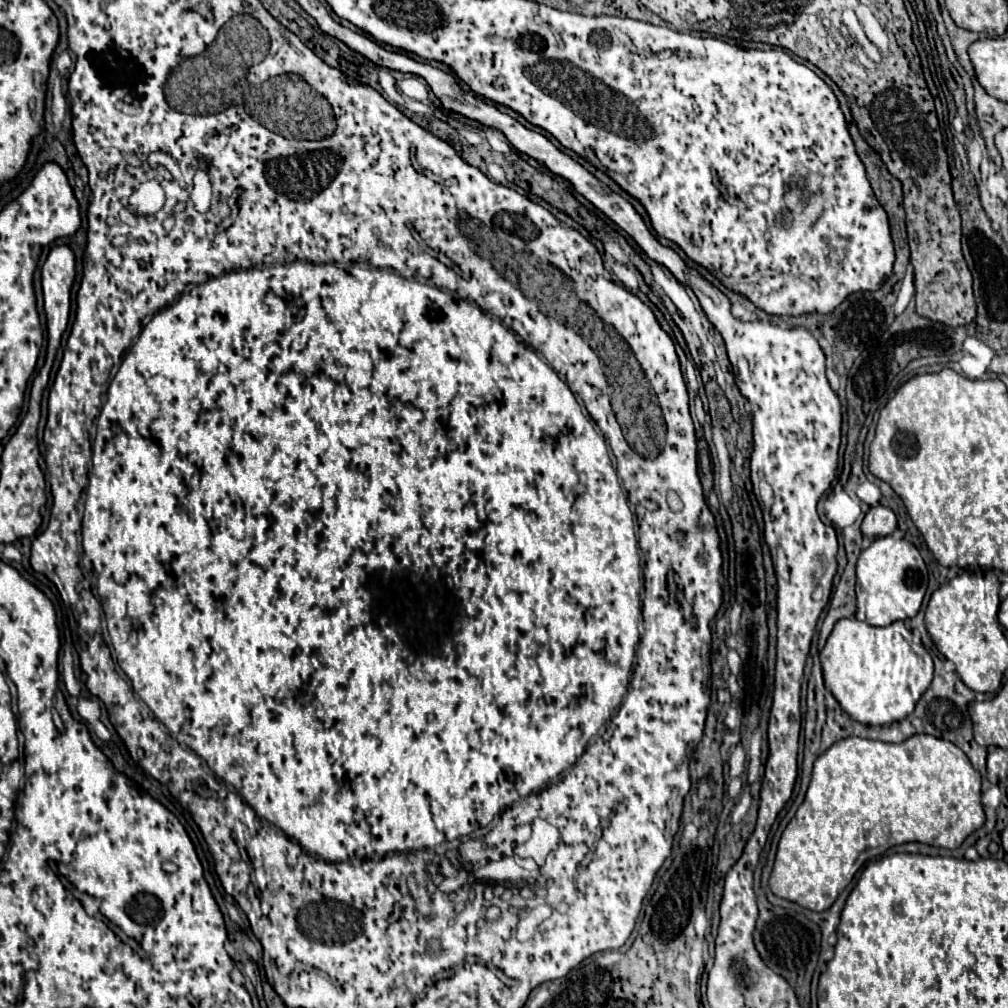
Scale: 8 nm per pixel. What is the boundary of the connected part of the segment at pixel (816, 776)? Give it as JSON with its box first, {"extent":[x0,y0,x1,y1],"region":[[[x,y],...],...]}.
{"extent":[770,735,986,911],"region":[[[912,735],[902,743],[882,743],[862,737],[840,739],[814,763],[806,799],[780,837],[770,889],[774,895],[806,909],[826,911],[856,871],[866,861],[884,855],[890,847],[918,841],[958,849],[968,835],[986,823],[980,797],[980,773],[972,767],[966,753],[946,739],[932,735]]]}

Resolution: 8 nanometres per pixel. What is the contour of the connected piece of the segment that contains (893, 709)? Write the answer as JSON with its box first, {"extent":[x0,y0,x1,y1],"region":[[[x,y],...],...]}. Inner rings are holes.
{"extent":[820,619,934,725],"region":[[[840,619],[828,637],[826,647],[820,651],[820,661],[826,689],[830,689],[840,707],[852,719],[864,725],[886,725],[908,717],[914,711],[918,699],[930,687],[934,673],[930,653],[924,649],[922,643],[914,643],[912,633],[906,629],[902,621],[894,621],[888,627],[872,627],[858,619]]]}

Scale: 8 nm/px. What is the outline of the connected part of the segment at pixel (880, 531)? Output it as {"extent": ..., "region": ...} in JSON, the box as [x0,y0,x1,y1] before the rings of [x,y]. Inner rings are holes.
{"extent":[862,505,896,541],"region":[[[882,505],[872,507],[862,521],[862,533],[872,541],[878,537],[892,535],[894,531],[896,531],[896,515],[892,509]]]}

